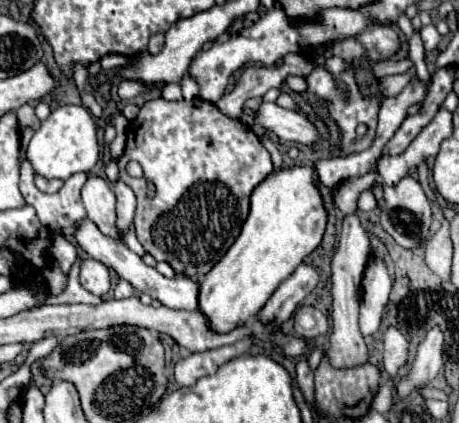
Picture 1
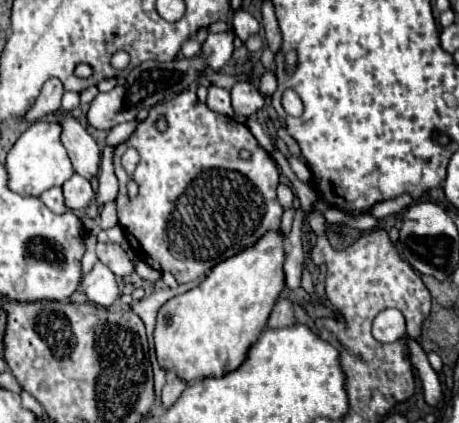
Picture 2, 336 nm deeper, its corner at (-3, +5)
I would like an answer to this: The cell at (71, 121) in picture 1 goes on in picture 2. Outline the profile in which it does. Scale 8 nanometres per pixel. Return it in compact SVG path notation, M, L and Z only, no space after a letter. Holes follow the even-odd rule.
M39 120L31 124L15 142L11 152L7 154L7 174L9 188L23 196L41 196L51 186L63 186L65 180L73 176L73 166L65 146L61 144L61 126L59 122Z

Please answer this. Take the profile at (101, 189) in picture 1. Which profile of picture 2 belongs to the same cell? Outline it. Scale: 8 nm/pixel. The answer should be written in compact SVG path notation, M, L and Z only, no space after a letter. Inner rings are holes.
M65 116L61 120L61 126L63 126L61 142L69 152L73 170L87 180L95 178L99 172L99 160L101 160L97 142L91 138L91 134L85 130L85 126L79 120L75 120L73 116Z

